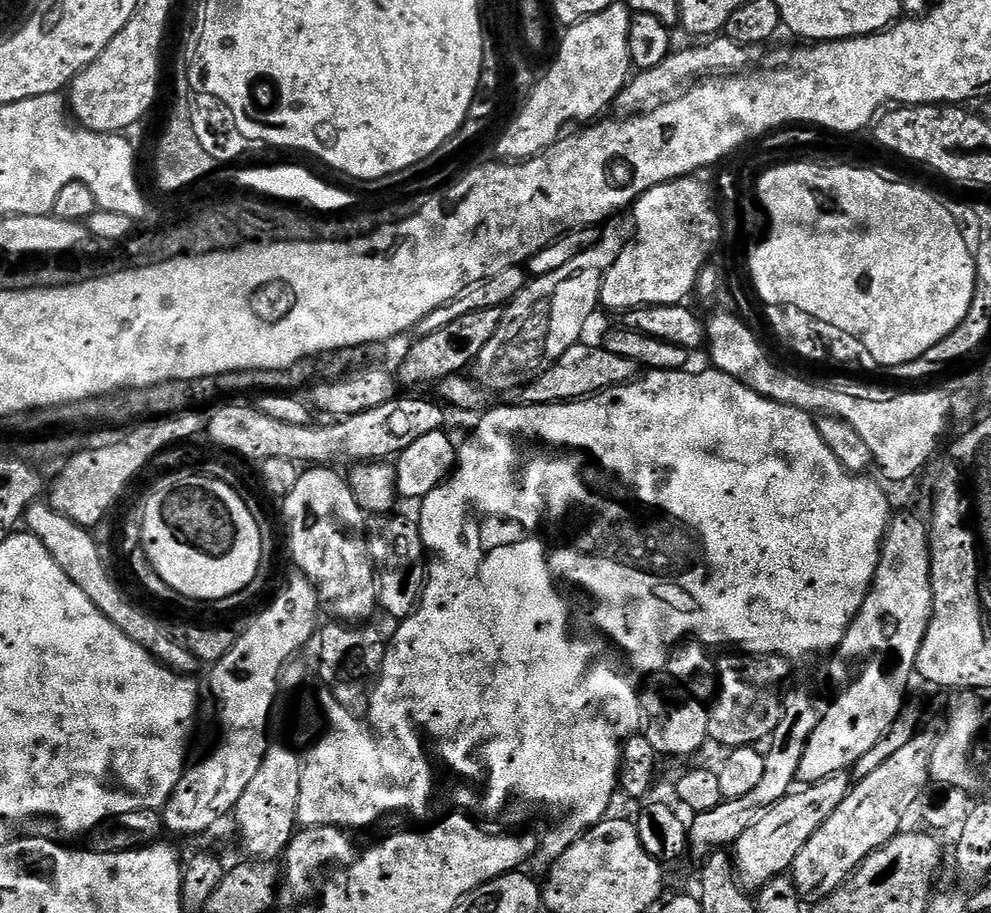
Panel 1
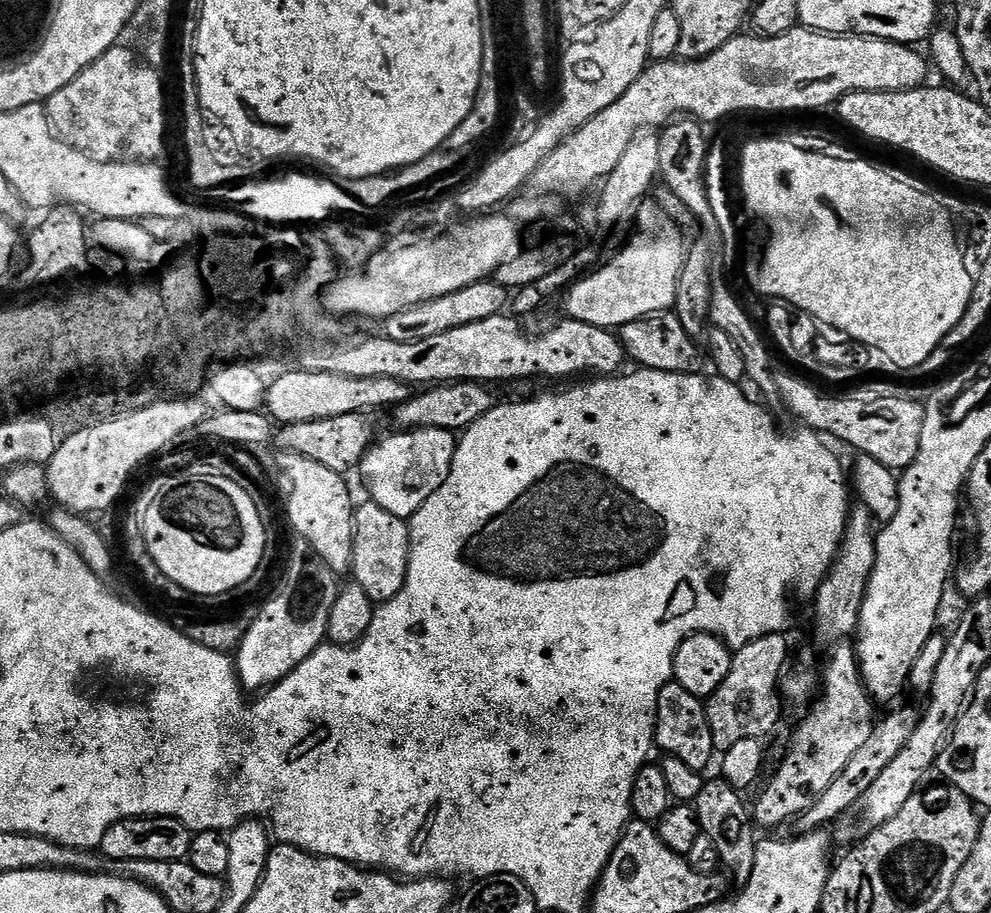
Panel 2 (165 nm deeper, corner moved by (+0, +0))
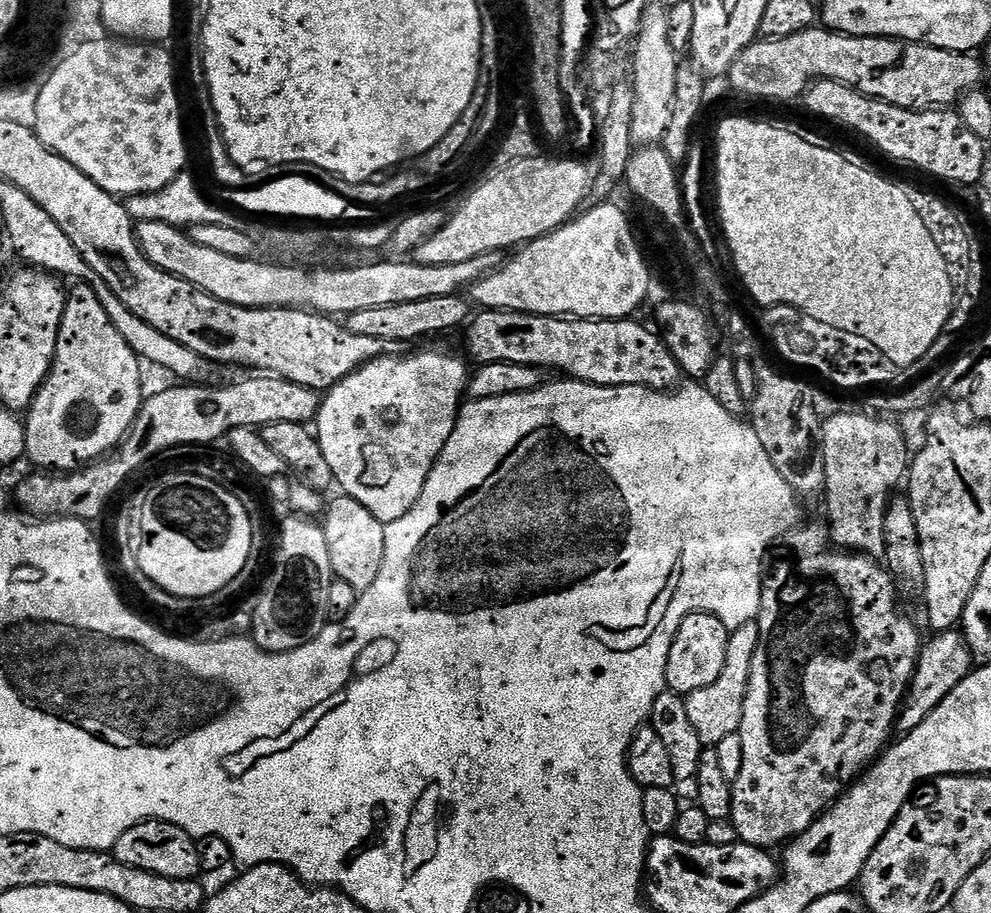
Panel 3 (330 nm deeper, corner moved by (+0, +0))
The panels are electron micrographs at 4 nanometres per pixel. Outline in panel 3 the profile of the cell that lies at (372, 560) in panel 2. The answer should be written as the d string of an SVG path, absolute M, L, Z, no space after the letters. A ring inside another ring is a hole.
M343 494L329 499L322 513L332 575L354 586L357 594L370 590L370 586L374 586L374 578L378 578L378 570L382 570L382 558L386 554L384 525L381 520L374 518L374 514L370 514L370 510L366 510L366 506L362 506L362 502Z

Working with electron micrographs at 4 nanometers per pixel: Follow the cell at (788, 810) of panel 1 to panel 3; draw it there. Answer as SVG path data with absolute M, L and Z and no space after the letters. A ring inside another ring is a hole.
M953 630L950 632L938 632L931 637L933 640L923 645L920 650L920 658L916 663L916 669L912 675L912 685L908 688L908 695L900 709L898 717L898 728L901 733L912 732L973 671L974 661L972 652L968 649L968 644L964 641L963 631Z

